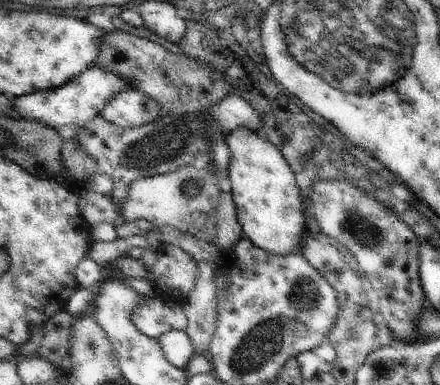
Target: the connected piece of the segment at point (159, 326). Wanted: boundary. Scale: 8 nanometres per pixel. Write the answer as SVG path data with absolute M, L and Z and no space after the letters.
M145 299L132 310L130 316L139 332L156 339L169 331L185 331L188 325L180 300Z

